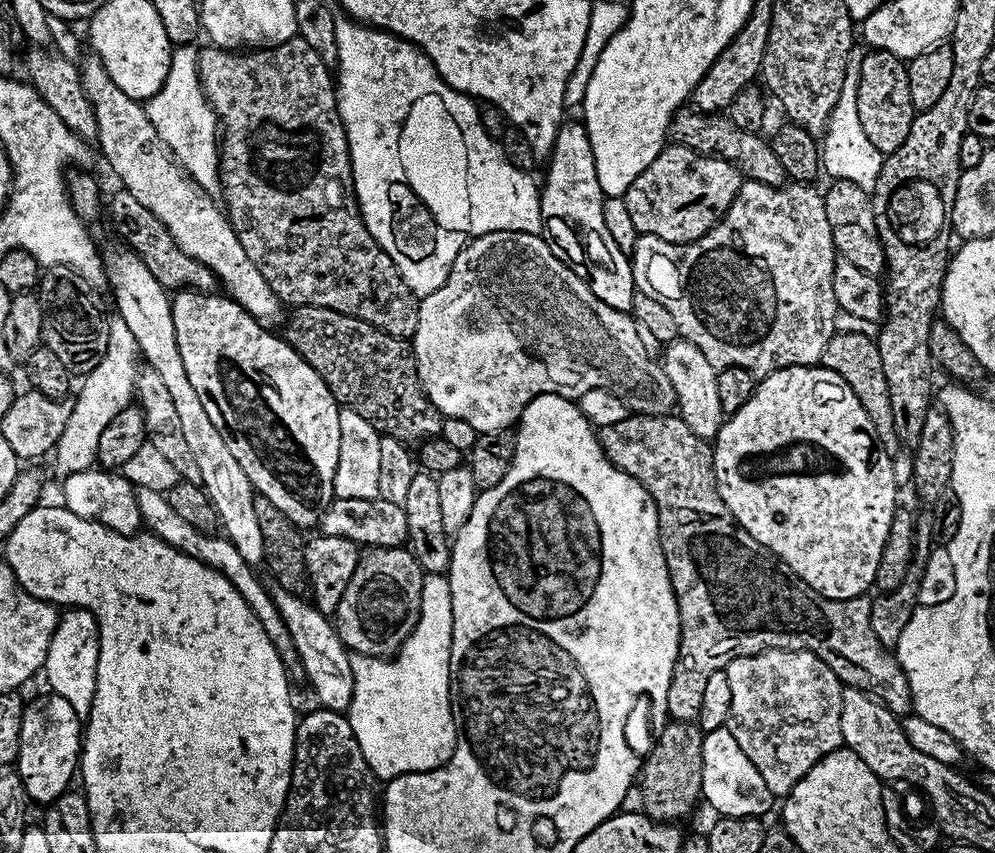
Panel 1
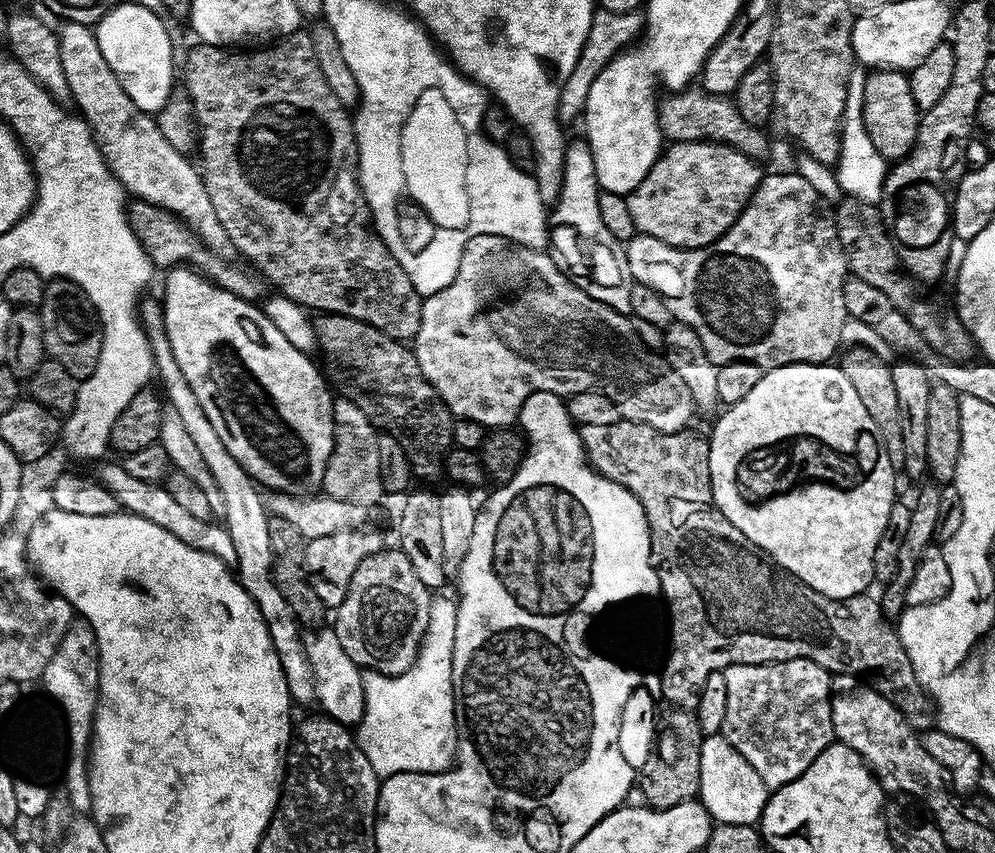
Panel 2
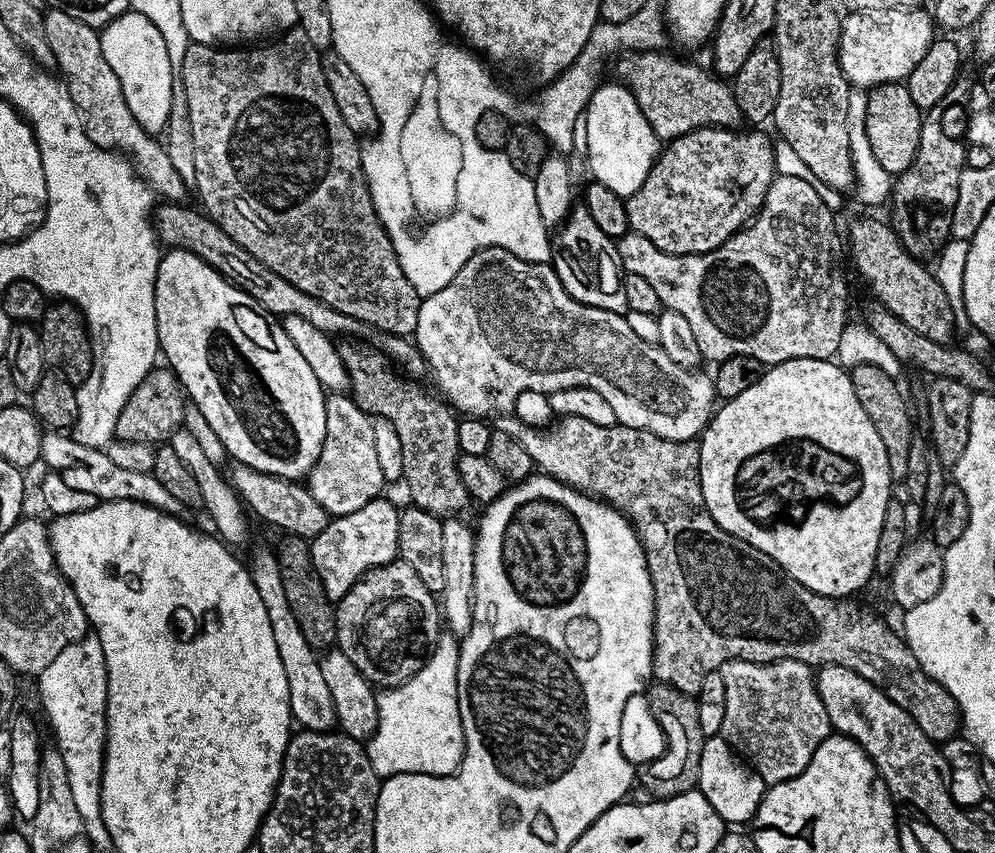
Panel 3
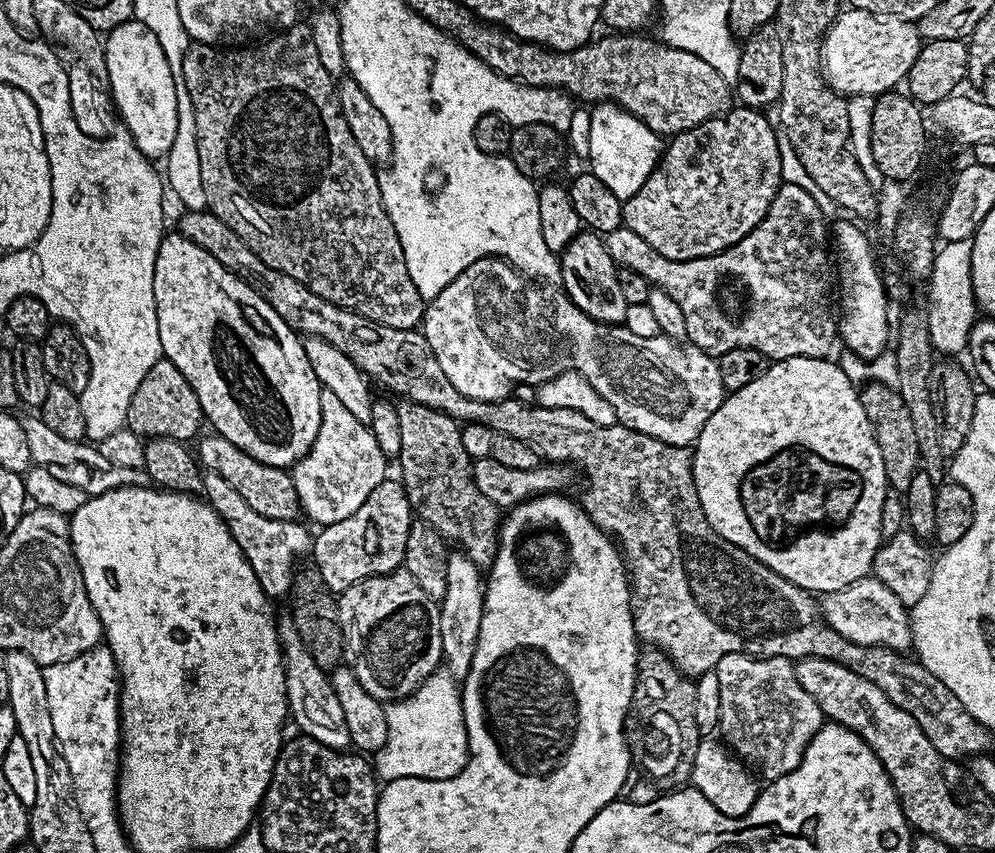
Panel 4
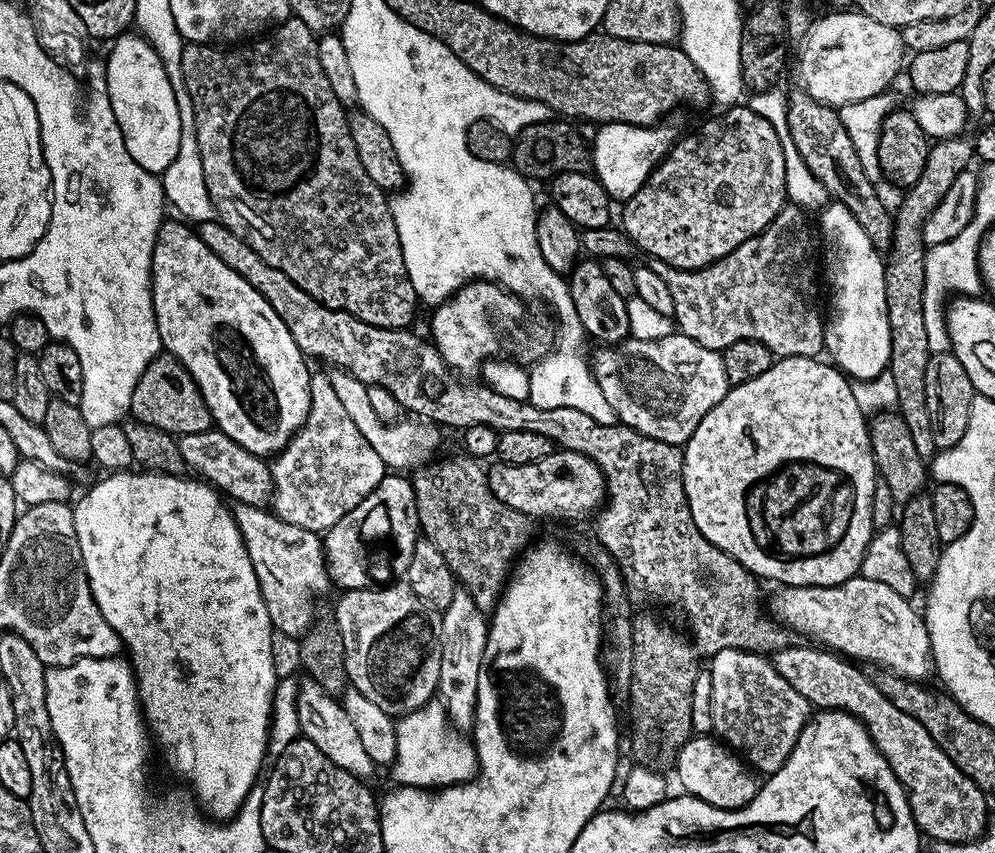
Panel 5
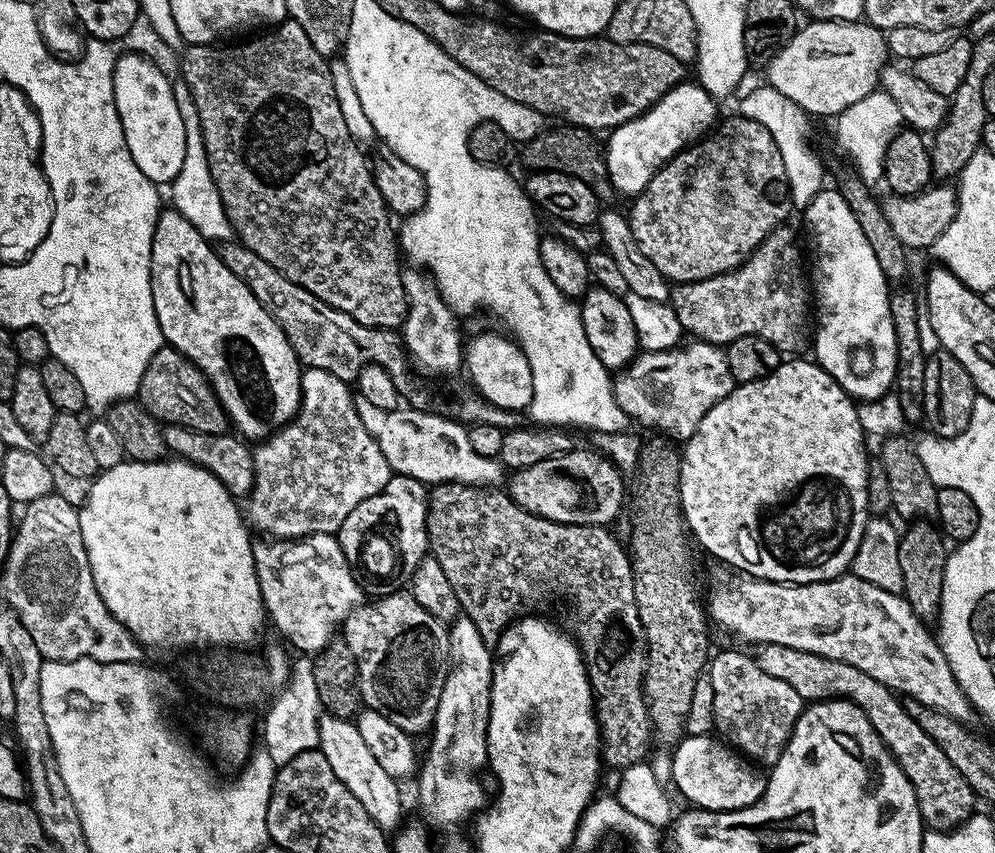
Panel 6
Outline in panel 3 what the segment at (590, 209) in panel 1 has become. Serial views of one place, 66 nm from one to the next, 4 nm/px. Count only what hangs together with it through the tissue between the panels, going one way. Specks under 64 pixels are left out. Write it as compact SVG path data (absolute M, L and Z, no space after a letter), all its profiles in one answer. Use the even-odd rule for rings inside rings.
M583 206L573 207L572 215L564 221L555 237L555 248L551 263L554 265L562 286L577 300L586 306L602 310L628 312L626 290L621 265L614 255L613 237L602 234L602 229L588 216Z

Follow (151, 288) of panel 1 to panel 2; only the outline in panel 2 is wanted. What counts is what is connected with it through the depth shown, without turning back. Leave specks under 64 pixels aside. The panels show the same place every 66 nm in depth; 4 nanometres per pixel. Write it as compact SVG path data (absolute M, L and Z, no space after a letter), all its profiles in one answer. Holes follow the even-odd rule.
M145 299L139 305L138 315L148 333L148 341L152 347L154 372L164 383L163 395L168 395L167 403L176 411L178 418L186 425L190 438L202 453L202 462L206 462L206 470L214 474L214 482L218 482L218 490L222 494L224 511L222 523L228 529L230 538L234 538L234 554L236 555L235 569L238 571L240 584L246 589L262 618L266 622L266 630L270 630L270 638L274 642L274 650L278 654L278 662L282 662L282 670L286 678L288 693L297 705L308 704L317 699L316 678L310 666L310 658L306 654L306 646L302 635L302 625L297 620L290 602L282 598L282 590L278 590L278 582L274 580L274 553L270 550L270 526L268 525L268 510L264 507L264 496L255 480L226 450L222 438L214 430L210 418L206 418L206 410L198 402L194 390L190 390L190 382L178 370L178 362L174 362L174 350L170 350L170 342L164 333L164 309L159 303Z

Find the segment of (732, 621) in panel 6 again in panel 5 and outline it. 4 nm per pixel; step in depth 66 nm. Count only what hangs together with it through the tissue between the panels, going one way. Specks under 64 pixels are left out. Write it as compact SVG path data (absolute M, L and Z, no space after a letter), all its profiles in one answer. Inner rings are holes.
M857 574L834 586L785 587L777 594L771 615L795 635L809 636L809 641L845 658L887 668L906 680L924 682L934 672L932 647L923 615L912 609L912 603L890 586Z

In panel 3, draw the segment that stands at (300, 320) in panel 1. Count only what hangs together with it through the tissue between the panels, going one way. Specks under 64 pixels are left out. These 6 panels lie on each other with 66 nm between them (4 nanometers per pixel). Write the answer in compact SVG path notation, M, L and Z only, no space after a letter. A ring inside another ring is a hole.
M352 338L339 345L340 357L342 358L342 362L348 371L348 386L352 399L355 400L357 406L361 408L363 412L368 413L369 416L385 420L386 422L390 422L390 426L394 426L394 430L398 434L399 440L402 442L402 470L404 471L402 484L405 484L405 486L408 487L408 496L410 499L412 499L409 501L411 501L415 507L422 508L435 516L441 518L455 517L457 514L460 514L460 511L462 511L467 504L470 504L468 491L466 490L466 486L462 486L462 478L458 474L458 458L462 453L460 451L460 447L458 446L458 426L456 425L456 421L458 419L457 413L453 411L453 409L449 407L449 405L445 403L445 401L441 399L439 395L436 395L437 397L431 396L431 394L428 393L422 385L420 385L423 383L417 382L415 379L409 378L407 375L401 374L399 371L397 371L392 361L380 351L379 347L372 345L371 348L371 346L368 344L359 344L360 342L361 341L359 339Z

